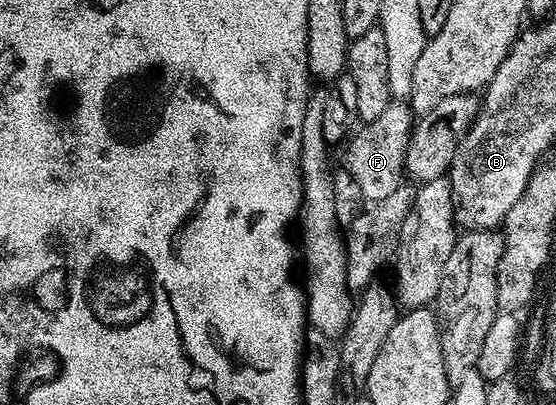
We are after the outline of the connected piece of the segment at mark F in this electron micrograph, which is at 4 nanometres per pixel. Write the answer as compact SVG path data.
M392 101L388 105L388 109L384 109L384 113L380 113L380 117L376 117L376 121L359 126L359 131L353 132L352 138L349 140L350 152L346 155L345 170L349 171L350 176L356 181L356 185L360 185L362 190L362 199L373 201L382 199L392 193L398 187L404 177L404 168L406 166L406 154L408 153L408 145L410 144L410 132L412 130L412 112L405 102L398 103Z

